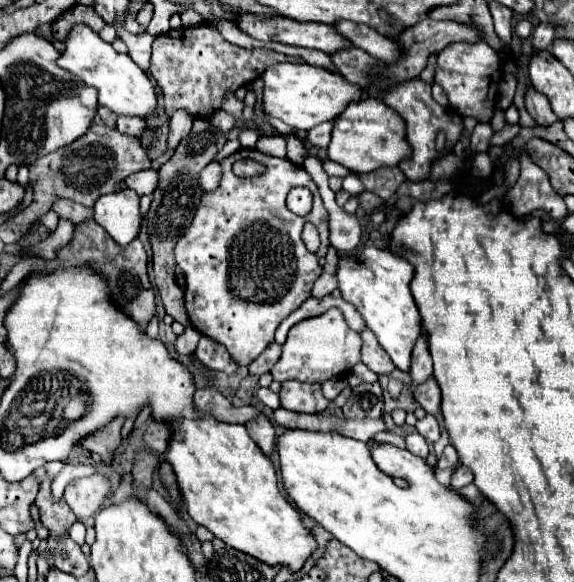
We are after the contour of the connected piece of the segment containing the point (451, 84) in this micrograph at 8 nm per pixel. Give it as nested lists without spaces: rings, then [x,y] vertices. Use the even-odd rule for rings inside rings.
[[[455,42],[445,46],[445,50],[441,50],[437,56],[433,82],[445,90],[451,108],[461,116],[471,116],[477,122],[491,122],[499,80],[499,54],[487,42]]]

